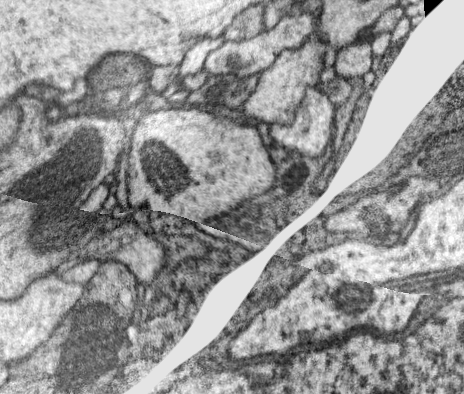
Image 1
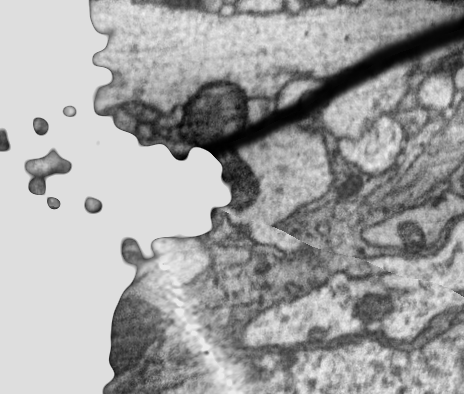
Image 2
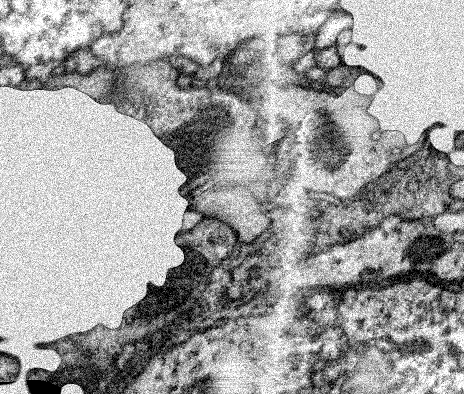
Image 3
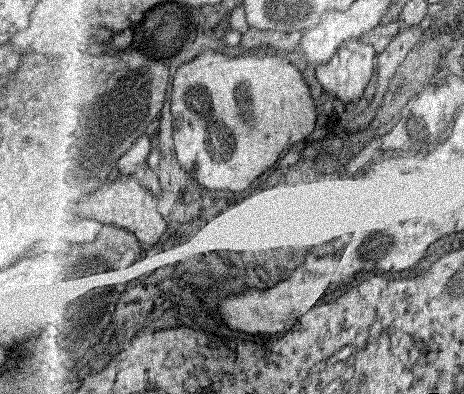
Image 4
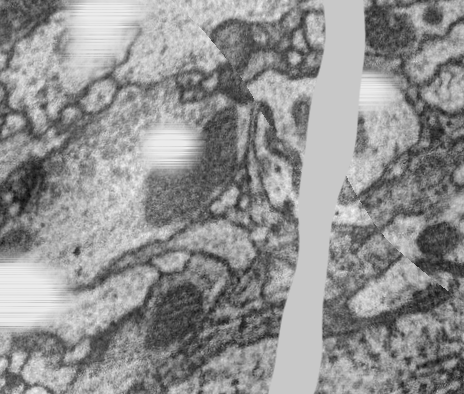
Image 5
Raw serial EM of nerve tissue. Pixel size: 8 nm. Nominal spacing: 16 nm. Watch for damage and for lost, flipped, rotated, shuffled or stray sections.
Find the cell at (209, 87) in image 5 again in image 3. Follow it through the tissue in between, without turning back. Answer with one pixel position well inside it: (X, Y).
(209, 73)

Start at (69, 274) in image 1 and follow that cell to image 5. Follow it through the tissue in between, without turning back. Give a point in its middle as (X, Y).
(174, 261)

